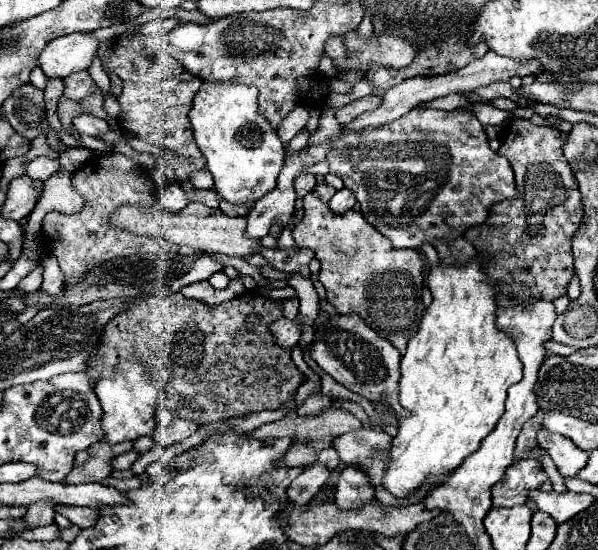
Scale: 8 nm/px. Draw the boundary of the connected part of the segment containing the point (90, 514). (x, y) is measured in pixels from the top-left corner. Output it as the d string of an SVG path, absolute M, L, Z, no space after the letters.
M58 505L56 511L62 513L64 517L68 517L80 529L92 527L100 519L100 509L90 509L90 507L66 507L66 505Z

